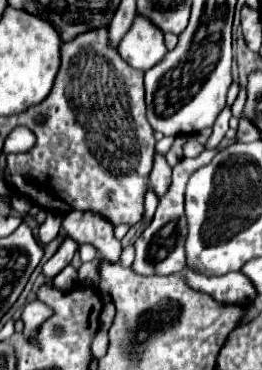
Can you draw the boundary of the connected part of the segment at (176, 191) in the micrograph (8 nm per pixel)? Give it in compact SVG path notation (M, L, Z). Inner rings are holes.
M206 149L194 159L180 159L178 165L174 167L172 173L172 185L170 189L160 197L160 205L156 209L154 221L142 231L142 235L136 239L136 259L132 269L140 275L172 275L172 273L182 273L186 267L186 251L184 251L184 241L186 241L186 213L184 213L184 191L190 175L210 163L210 159L218 153L218 149Z

